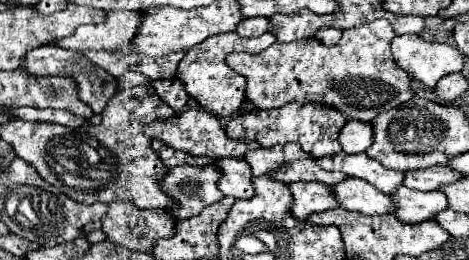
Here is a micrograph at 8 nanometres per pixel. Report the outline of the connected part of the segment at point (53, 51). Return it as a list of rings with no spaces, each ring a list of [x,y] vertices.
[[[51,44],[51,46],[39,46],[39,48],[31,50],[25,56],[21,68],[27,70],[27,72],[31,72],[31,74],[35,74],[35,76],[51,76],[51,74],[67,74],[67,76],[73,76],[77,80],[77,84],[79,84],[81,100],[87,106],[91,106],[91,110],[95,114],[101,114],[103,108],[105,108],[105,104],[107,104],[107,100],[117,92],[117,84],[107,84],[111,76],[103,68],[91,64],[81,52],[65,50],[65,48],[59,48],[55,44]]]

